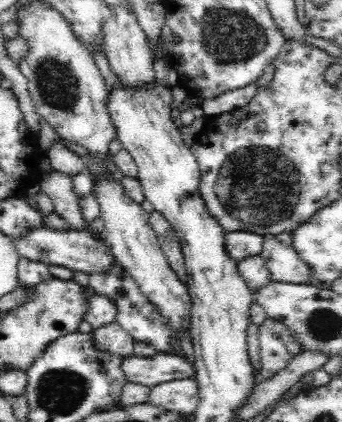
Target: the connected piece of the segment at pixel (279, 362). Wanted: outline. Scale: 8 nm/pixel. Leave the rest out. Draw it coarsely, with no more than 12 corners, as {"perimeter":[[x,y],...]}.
{"perimeter":[[259,326],[259,378],[273,377],[301,353],[289,327]]}

